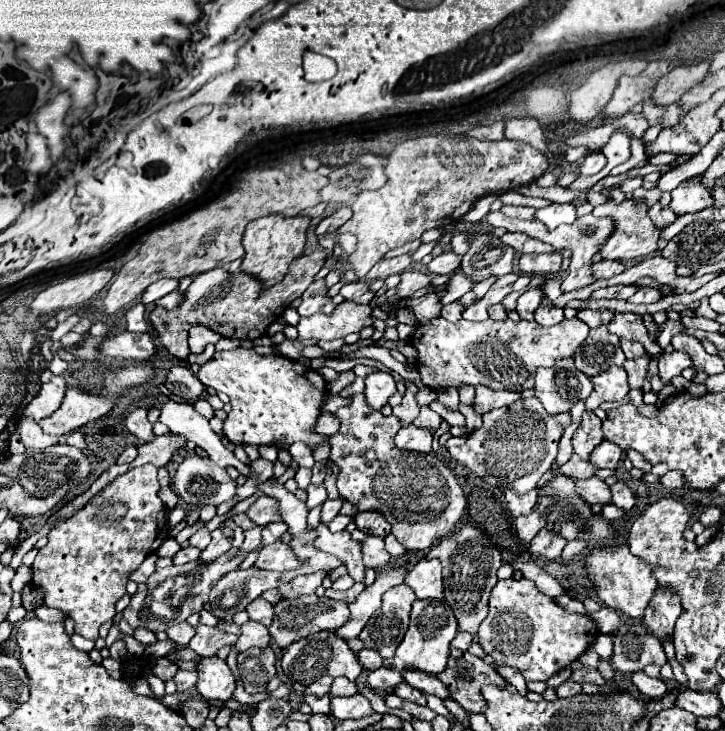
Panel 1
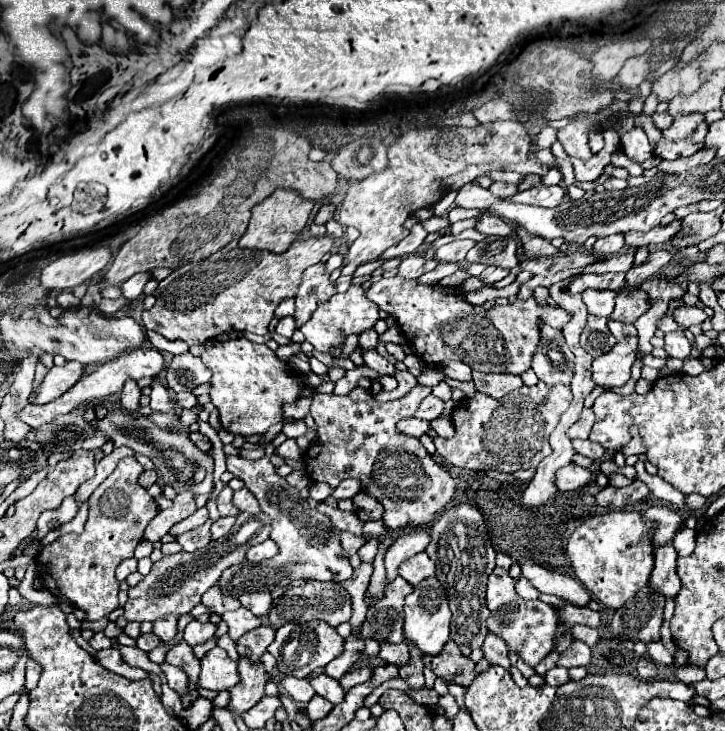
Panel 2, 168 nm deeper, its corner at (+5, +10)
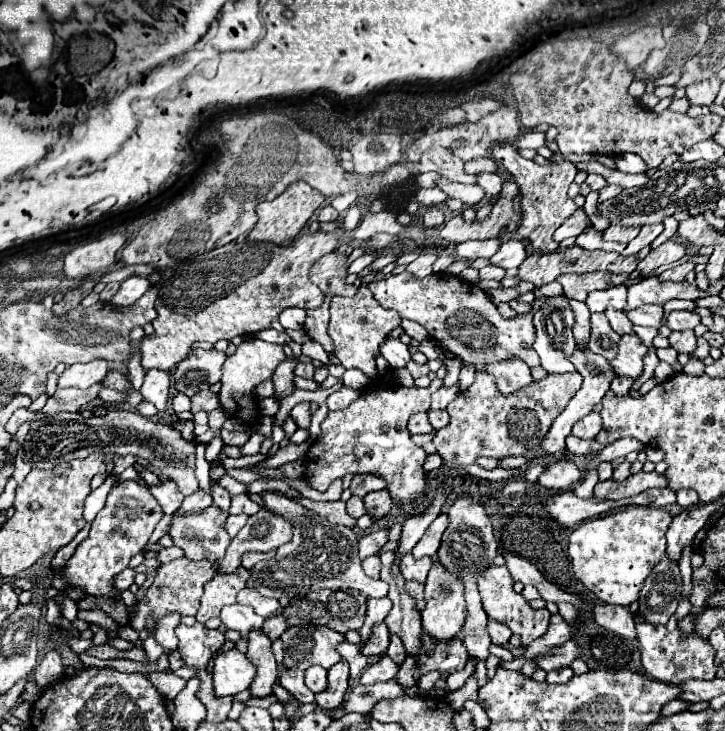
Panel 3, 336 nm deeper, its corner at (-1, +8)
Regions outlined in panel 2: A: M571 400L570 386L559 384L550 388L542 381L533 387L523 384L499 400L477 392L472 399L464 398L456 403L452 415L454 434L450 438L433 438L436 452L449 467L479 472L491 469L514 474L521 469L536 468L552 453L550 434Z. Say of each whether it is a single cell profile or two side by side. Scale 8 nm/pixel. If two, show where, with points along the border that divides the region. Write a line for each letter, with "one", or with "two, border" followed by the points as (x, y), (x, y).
A: one

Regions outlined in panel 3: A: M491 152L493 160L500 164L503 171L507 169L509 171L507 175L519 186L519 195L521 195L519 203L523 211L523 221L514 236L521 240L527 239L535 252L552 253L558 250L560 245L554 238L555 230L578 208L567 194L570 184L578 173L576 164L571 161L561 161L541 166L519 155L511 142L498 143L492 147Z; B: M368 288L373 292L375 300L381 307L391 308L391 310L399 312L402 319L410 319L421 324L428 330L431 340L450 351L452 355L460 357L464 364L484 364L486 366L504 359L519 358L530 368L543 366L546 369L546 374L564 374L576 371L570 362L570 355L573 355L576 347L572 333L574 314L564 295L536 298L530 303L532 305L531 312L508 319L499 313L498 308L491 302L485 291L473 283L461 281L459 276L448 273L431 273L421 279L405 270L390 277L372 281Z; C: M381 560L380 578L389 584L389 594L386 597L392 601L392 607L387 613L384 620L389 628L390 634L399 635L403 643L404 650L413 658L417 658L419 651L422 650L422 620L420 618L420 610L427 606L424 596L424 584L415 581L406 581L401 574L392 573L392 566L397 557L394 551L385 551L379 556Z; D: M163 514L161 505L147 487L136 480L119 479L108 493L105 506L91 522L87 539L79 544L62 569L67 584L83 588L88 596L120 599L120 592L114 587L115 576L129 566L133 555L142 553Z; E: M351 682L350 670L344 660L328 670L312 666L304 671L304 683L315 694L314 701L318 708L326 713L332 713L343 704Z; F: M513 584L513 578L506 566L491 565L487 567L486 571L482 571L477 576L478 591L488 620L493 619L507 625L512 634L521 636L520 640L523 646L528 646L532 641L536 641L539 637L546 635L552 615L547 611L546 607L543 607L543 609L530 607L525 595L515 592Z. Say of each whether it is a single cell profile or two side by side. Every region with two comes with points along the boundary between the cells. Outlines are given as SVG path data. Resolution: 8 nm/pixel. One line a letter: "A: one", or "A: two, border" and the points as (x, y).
A: one
B: two, border (548, 298), (532, 315), (535, 329), (532, 348), (538, 355), (540, 365)
C: two, border (406, 581), (404, 588), (414, 599), (415, 605), (420, 609)
D: one
E: two, border (328, 670), (326, 673), (326, 685), (315, 694)
F: one

